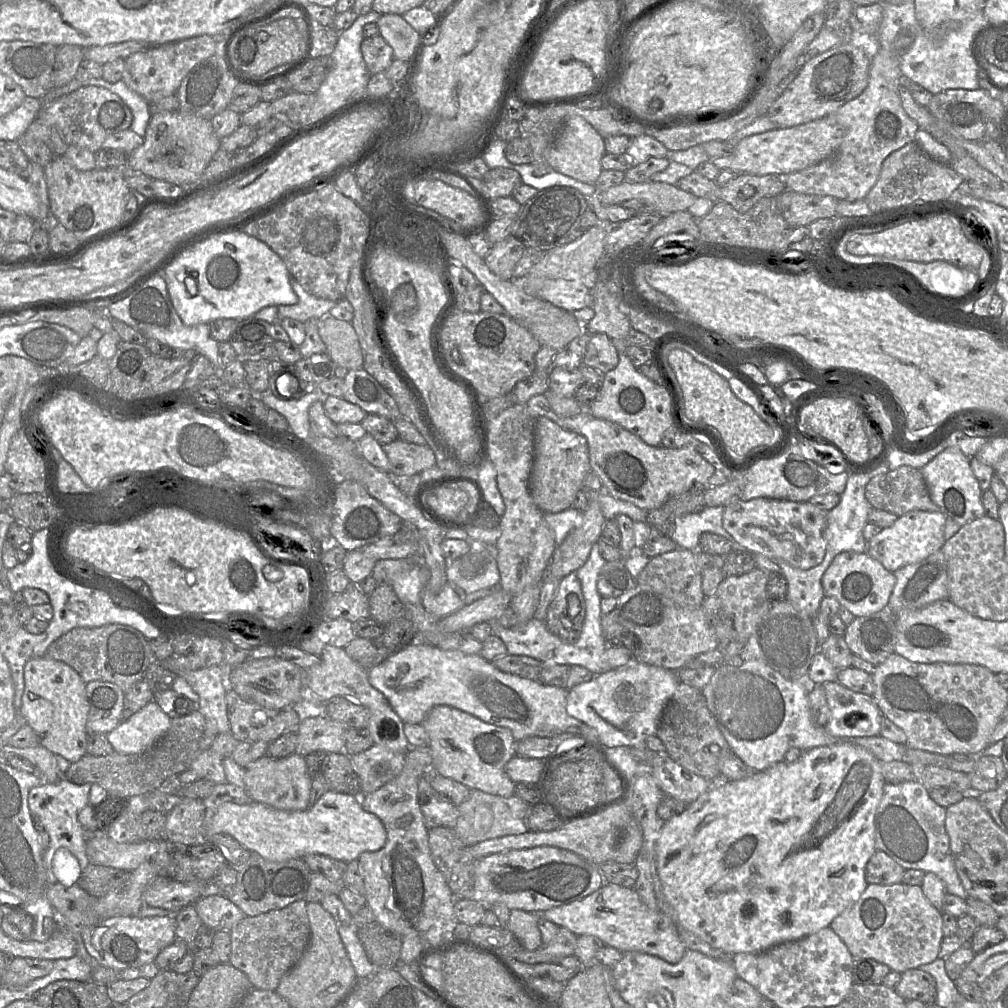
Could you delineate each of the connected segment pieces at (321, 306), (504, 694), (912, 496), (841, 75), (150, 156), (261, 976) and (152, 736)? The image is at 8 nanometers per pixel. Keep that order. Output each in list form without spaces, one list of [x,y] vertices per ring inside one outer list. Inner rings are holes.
[[[291,275],[290,283],[293,291],[298,296],[298,302],[294,305],[278,306],[279,321],[284,318],[291,318],[302,323],[308,320],[320,320],[329,315],[329,311],[338,302],[318,298],[310,294]]]
[[[425,641],[412,642],[393,652],[381,663],[368,668],[369,683],[387,699],[404,723],[422,723],[428,712],[437,705],[447,705],[467,712],[480,720],[508,728],[518,742],[527,737],[546,737],[561,733],[577,734],[577,726],[585,724],[566,712],[569,689],[544,685],[534,680],[503,672],[481,655],[459,650],[444,650]]]
[[[907,465],[872,478],[865,488],[865,497],[874,509],[887,511],[898,517],[912,510],[940,511],[939,506],[930,497],[920,469]]]
[[[844,43],[810,59],[796,78],[770,107],[767,115],[776,128],[789,128],[833,115],[845,103],[857,98],[868,85],[871,58],[868,52]]]
[[[180,111],[155,112],[147,126],[143,144],[130,153],[128,166],[151,179],[164,180],[181,187],[196,184],[220,148],[211,120]]]
[[[297,900],[281,909],[246,916],[229,932],[231,953],[227,963],[244,972],[253,988],[275,991],[282,976],[299,961],[309,942],[307,902]]]
[[[151,701],[127,720],[121,721],[107,734],[107,739],[115,752],[139,754],[152,748],[170,726],[171,718]]]

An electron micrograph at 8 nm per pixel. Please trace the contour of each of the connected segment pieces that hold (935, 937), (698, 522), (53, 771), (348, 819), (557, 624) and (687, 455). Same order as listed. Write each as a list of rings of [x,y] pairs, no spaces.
[[[904,883],[892,885],[868,884],[861,897],[837,916],[831,922],[830,928],[845,943],[852,957],[873,959],[899,973],[918,968],[936,960],[944,938],[942,913],[930,903],[920,886]]]
[[[725,506],[708,507],[679,517],[674,524],[671,538],[678,547],[691,551],[698,551],[700,537],[705,532],[721,535],[732,543],[733,550],[746,550],[739,545],[723,527],[723,513]]]
[[[6,744],[3,746],[3,752],[16,754],[30,761],[35,766],[35,772],[32,774],[41,774],[46,782],[55,783],[63,777],[57,755],[42,746],[16,748]]]
[[[331,789],[306,810],[279,810],[255,801],[246,805],[225,802],[215,810],[206,809],[203,840],[218,833],[232,836],[251,853],[273,862],[320,854],[349,863],[363,852],[381,849],[387,839],[382,821],[363,809],[358,796]]]
[[[576,571],[561,579],[545,616],[548,629],[566,642],[579,638],[586,614],[586,605]]]
[[[585,409],[576,416],[558,416],[557,424],[587,439],[591,471],[600,477],[605,492],[646,511],[659,508],[673,496],[692,488],[707,487],[715,472],[713,465],[693,447],[650,446],[622,426],[596,418]]]

